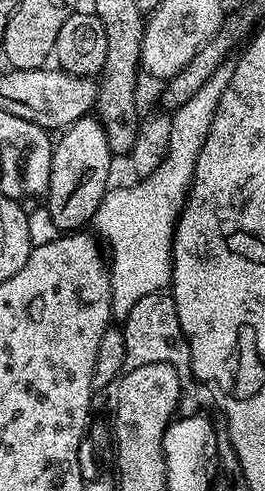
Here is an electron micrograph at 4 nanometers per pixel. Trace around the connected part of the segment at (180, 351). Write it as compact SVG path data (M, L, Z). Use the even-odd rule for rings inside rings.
M166 291L148 293L148 297L140 297L136 305L127 313L120 330L124 337L126 356L124 363L130 363L130 369L153 362L154 359L167 359L182 372L182 379L191 376L190 346L184 337L184 329L180 325L180 317L176 313L176 301L173 294Z

